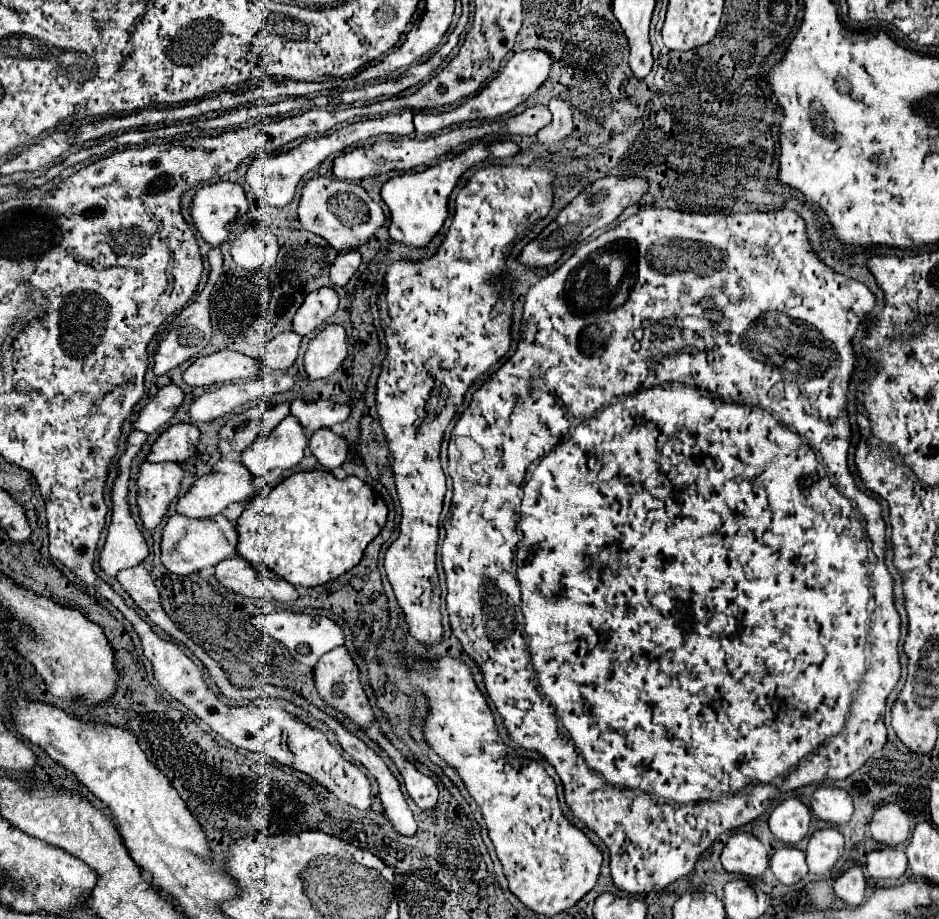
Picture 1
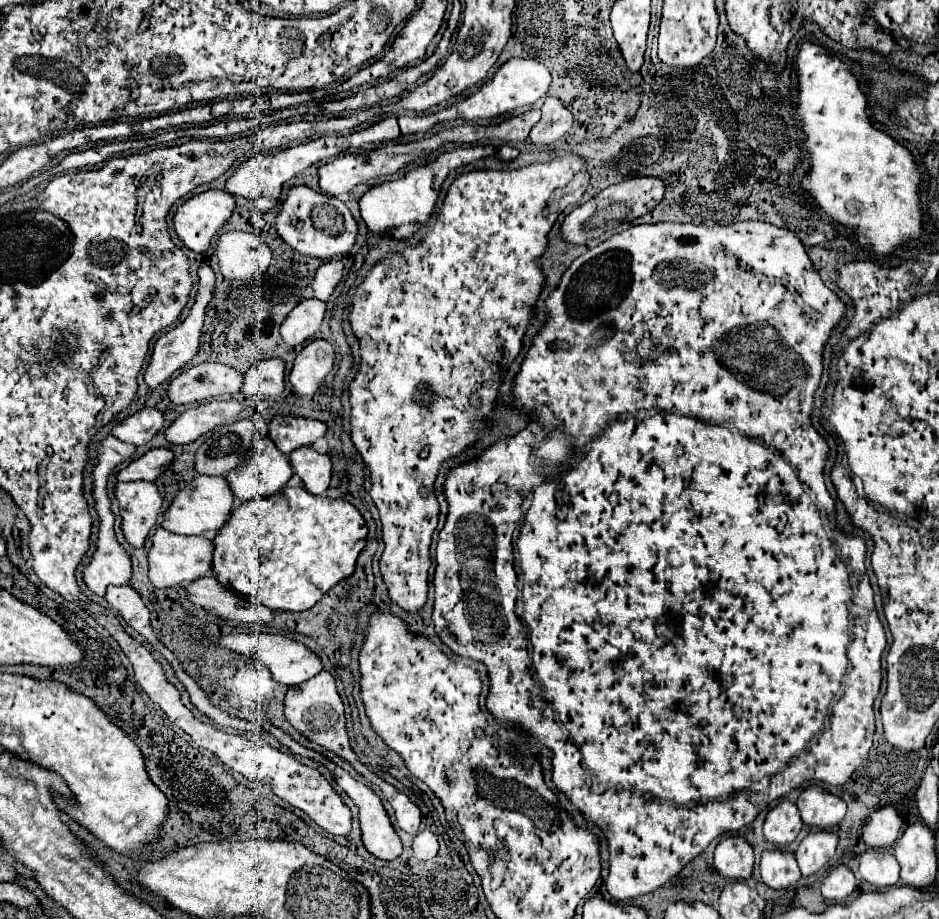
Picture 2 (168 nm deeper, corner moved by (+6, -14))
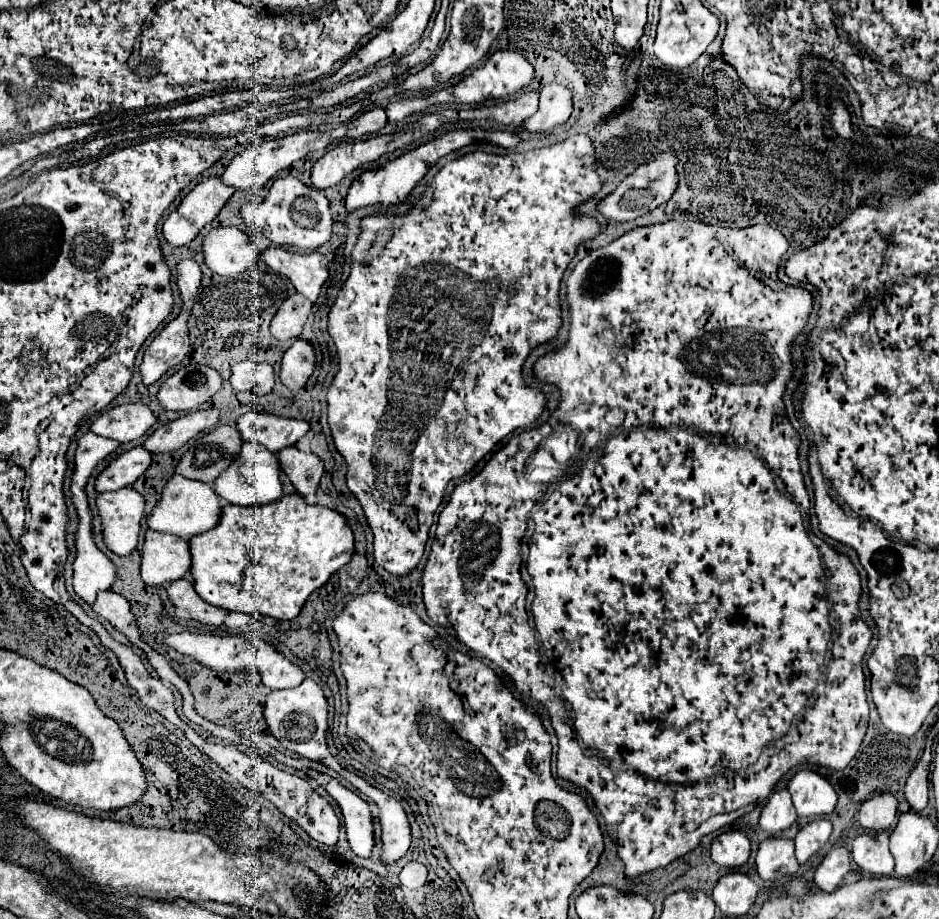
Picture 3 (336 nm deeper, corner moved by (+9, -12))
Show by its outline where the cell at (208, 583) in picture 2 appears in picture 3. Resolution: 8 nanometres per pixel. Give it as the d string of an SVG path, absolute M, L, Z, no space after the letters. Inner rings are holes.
M182 578L178 582L172 582L168 586L168 596L170 596L170 600L174 602L176 608L184 608L190 614L192 620L198 620L202 624L222 626L222 622L228 616L226 610L214 608L212 604L206 604L206 600L202 600L196 594L192 578Z

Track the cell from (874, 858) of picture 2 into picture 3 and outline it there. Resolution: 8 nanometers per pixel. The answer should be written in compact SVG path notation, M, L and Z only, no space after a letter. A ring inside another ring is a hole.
M862 834L852 842L852 860L864 874L870 876L892 876L894 858L888 850L888 834Z

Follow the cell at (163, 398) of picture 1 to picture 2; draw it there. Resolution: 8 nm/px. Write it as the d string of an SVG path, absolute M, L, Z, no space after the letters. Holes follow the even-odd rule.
M143 408L139 412L135 412L133 416L125 418L123 422L119 422L117 426L113 426L111 434L115 438L119 438L121 442L129 442L133 446L143 446L159 432L163 422L165 422L165 418L159 410Z

